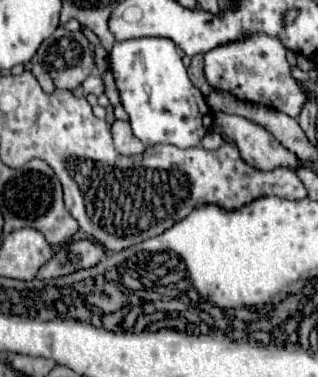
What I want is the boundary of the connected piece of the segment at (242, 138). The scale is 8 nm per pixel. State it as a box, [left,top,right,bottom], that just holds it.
[213,113,301,171]

